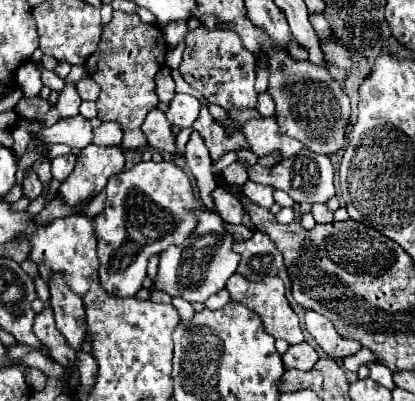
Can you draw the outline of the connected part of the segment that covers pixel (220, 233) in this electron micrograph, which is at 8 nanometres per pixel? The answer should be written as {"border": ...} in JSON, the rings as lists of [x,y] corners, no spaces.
{"border":[[[197,207],[193,217],[197,219],[197,227],[191,231],[191,235],[187,235],[185,243],[173,245],[159,255],[159,267],[153,285],[149,289],[143,287],[135,295],[137,299],[149,299],[153,291],[165,291],[171,297],[183,297],[189,303],[205,301],[213,293],[221,291],[227,279],[237,271],[241,257],[233,251],[235,239],[231,233],[227,233],[225,221],[219,217],[219,213],[207,207]]]}

